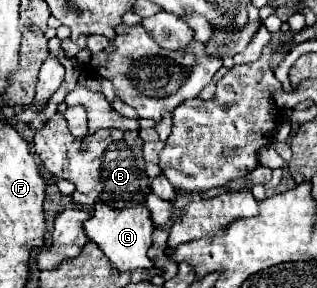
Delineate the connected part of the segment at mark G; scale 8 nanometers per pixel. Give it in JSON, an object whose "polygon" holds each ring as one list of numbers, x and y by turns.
{"polygon":[[96,202,92,208,94,214,84,222,84,230,92,242,100,246,100,250,108,256,112,266,120,272,130,272,138,268,152,268,152,260,146,256,150,244,152,244,152,232,154,222,150,218,150,210,146,204,134,204,128,208,114,208,104,202]]}

